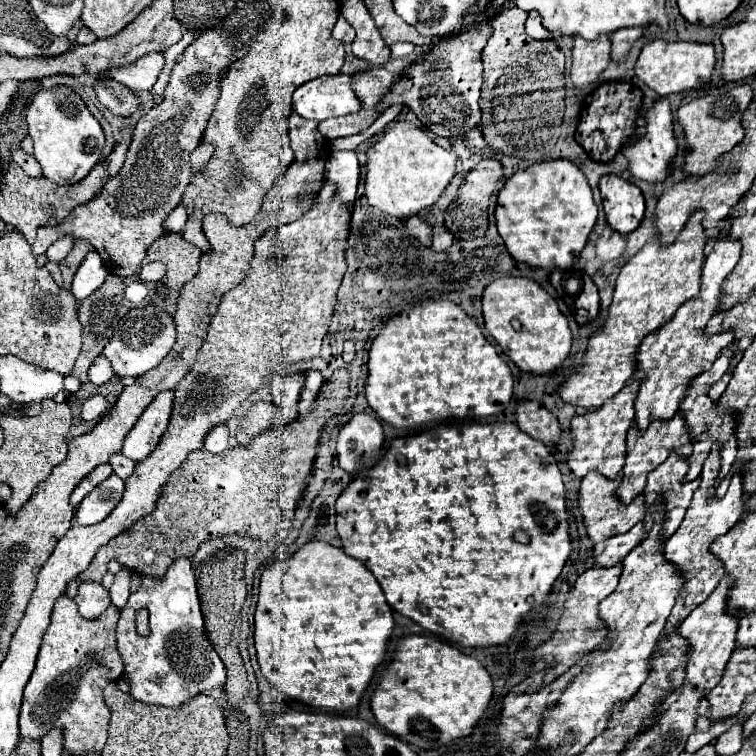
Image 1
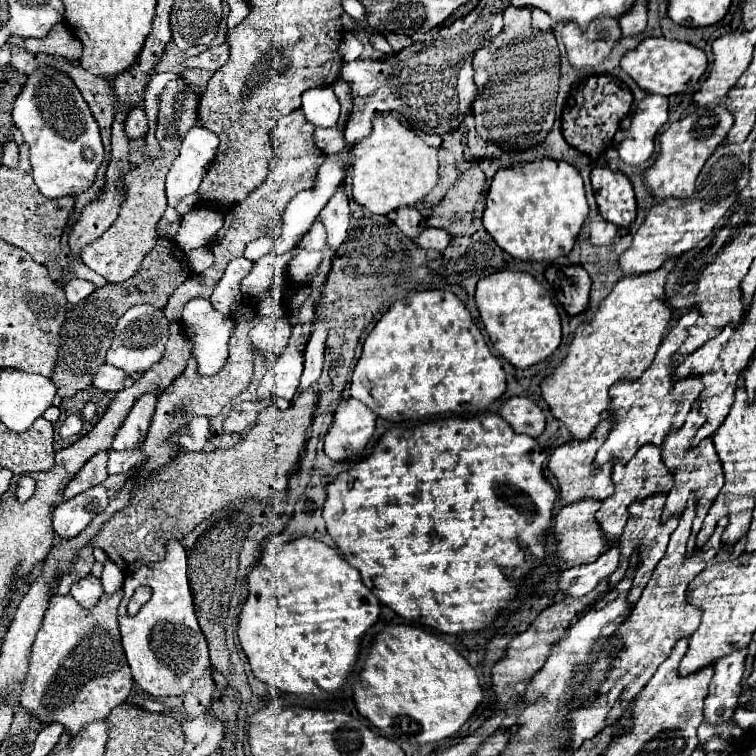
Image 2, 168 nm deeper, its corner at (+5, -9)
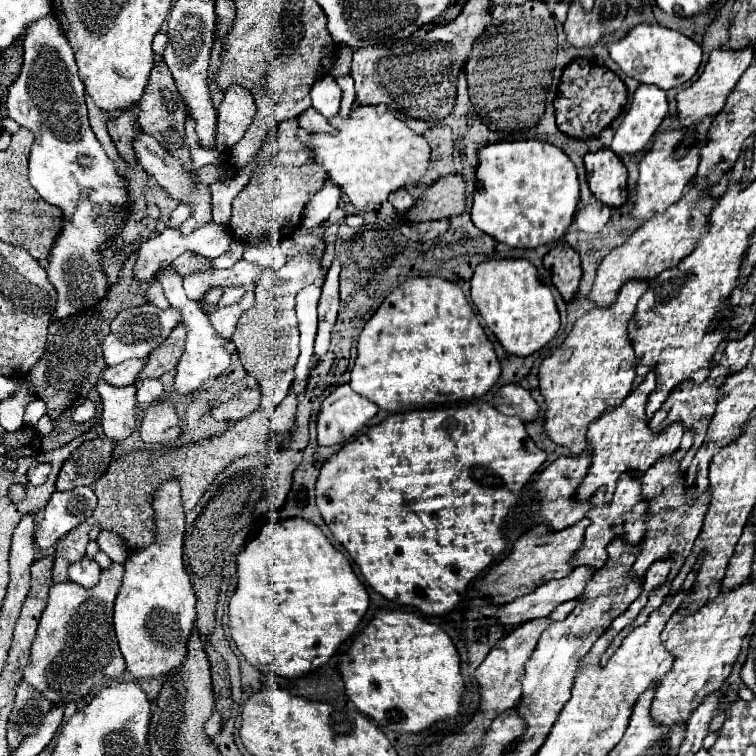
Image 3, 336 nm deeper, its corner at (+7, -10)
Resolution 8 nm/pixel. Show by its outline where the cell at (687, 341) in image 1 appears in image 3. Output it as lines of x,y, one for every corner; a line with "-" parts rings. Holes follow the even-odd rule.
654,369
648,371
644,381
620,405
608,407
608,411
604,411
602,417
598,417
596,421
590,423
588,449
592,451
592,465
590,465
586,479
578,487
576,499
580,499
580,501
590,499
598,487
606,485
606,501
610,501
620,473
624,473
624,471
642,471
644,473
656,459
660,459
662,455
672,455
680,447
680,439
684,433
682,423
672,423
672,425
664,427
662,431
650,429
648,417
646,417
646,403
648,403
648,395
652,391
654,391

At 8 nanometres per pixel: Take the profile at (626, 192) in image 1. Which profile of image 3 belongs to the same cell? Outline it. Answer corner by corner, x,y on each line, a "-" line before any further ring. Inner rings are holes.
600,149
598,153
588,153
584,157
584,165
590,191
600,203
618,209
628,201
628,175
618,155
612,155
612,151
608,149

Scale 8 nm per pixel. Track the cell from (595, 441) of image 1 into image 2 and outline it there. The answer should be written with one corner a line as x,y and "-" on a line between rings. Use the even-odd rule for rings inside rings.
610,418
600,422
596,426
596,430
592,432
592,436
588,440
582,442
566,442
558,448
554,448
550,460
548,460
548,470
554,474
558,486
560,486
560,504
572,504
572,502
580,502
584,498
594,498
594,500
604,500
606,496
610,496
614,492
614,484
610,480
612,474
612,464
604,464
602,470
598,468
596,474
592,474
592,464
596,458
598,448
602,446
602,442
606,440
606,434
610,432

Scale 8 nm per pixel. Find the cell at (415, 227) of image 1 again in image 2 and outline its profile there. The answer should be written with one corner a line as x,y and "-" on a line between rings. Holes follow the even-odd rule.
402,206
396,210
396,226
412,240
424,230
422,222
424,222
424,218
416,210
416,206

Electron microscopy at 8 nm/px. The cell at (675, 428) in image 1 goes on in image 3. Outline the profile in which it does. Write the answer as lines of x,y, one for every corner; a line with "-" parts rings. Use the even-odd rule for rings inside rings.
624,473
618,481
612,501
606,503
602,497
604,497
604,493
598,493
592,497
592,509
588,513
588,517
592,519
592,525
588,525
588,529
586,529
586,539
584,539
582,551
578,551
572,559
574,567
576,565
590,565
594,569
600,569
606,565
606,559
608,559
606,545
616,535
626,535
626,539
630,543
638,543
646,533
646,523
650,517
650,501
642,499
642,477
632,475
632,473

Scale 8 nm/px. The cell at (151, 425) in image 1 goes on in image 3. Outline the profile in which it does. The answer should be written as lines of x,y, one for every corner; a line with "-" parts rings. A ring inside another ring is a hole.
98,381
98,393
102,397
102,431
112,441
122,441
132,435
136,429
138,417
138,401
136,401
136,387
112,387

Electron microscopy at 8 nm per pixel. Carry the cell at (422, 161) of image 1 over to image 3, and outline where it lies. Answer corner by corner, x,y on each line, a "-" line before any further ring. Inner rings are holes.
356,107
346,119
336,115
330,123
338,127
338,135
312,135
310,149
328,177
348,195
358,211
386,203
390,193
426,175
430,165
430,147
426,139
408,129
406,123
390,111
378,113
376,107

